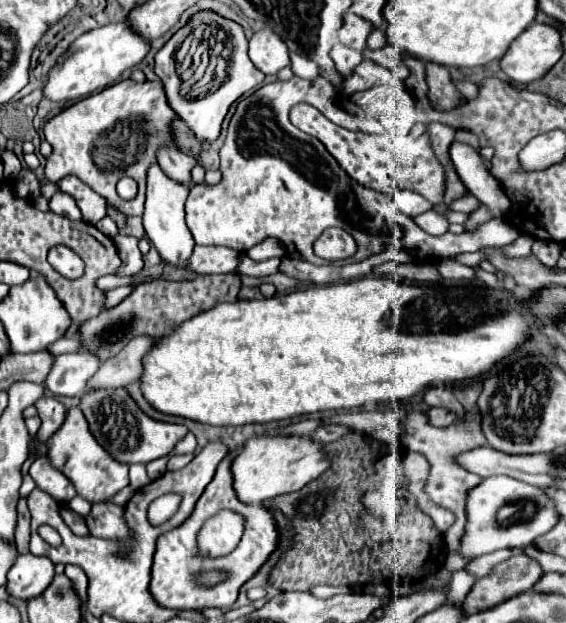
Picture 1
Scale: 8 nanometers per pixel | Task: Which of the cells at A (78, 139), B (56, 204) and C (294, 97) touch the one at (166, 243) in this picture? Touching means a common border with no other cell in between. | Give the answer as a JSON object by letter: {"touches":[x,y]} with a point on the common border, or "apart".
{"A":{"touches":[146,188]},"B":"apart","C":{"touches":[184,216]}}

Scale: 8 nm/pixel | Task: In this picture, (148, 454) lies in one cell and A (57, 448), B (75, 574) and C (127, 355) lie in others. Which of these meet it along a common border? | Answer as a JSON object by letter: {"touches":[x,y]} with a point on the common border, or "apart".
{"A":{"touches":[97,441]},"B":"apart","C":{"touches":[106,388]}}

